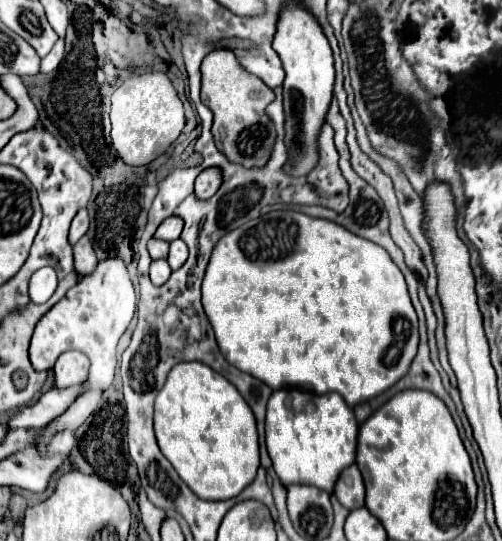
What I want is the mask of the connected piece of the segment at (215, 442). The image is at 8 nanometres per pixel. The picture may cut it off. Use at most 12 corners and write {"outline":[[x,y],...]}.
{"outline":[[199,361],[155,399],[161,453],[191,491],[237,497],[259,467],[255,419]]}

